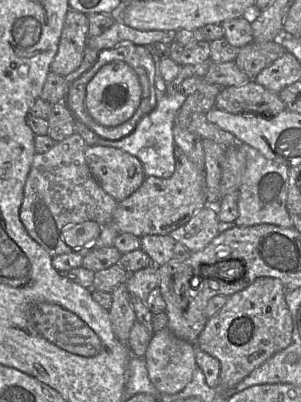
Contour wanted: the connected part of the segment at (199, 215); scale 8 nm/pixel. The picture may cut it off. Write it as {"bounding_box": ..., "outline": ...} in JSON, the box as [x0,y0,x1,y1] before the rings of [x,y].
{"bounding_box":[170,205,219,252],"outline":[[[214,205],[198,210],[183,226],[175,229],[170,236],[183,244],[190,252],[203,250],[219,234],[219,220]]]}

